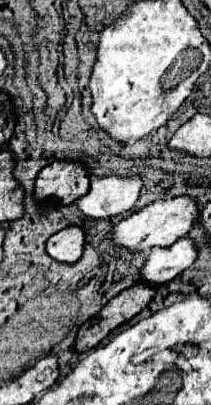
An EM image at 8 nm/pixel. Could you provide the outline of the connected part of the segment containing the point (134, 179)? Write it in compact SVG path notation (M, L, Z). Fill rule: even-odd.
M141 175L91 177L91 189L87 195L77 199L77 205L83 215L93 219L101 219L103 215L119 215L135 205L141 187Z

